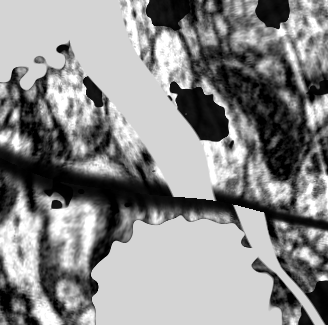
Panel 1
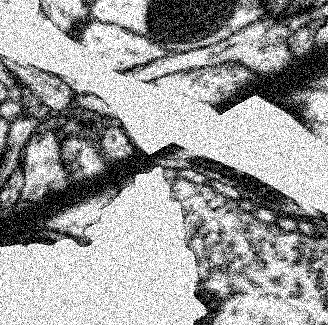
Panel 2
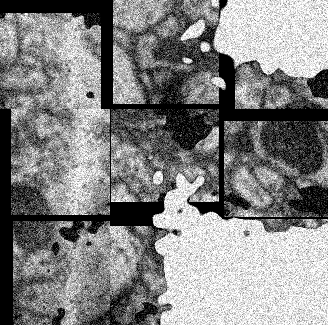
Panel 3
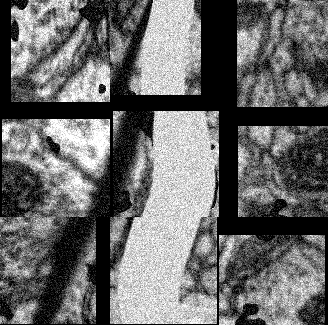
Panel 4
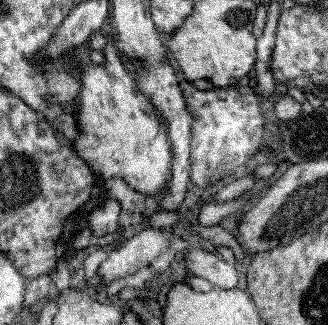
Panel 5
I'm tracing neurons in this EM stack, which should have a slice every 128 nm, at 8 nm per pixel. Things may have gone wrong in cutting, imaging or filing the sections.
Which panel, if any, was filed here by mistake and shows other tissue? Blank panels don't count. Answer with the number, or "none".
none

